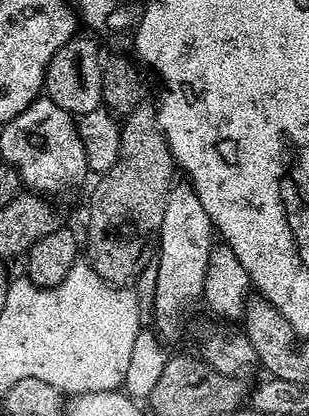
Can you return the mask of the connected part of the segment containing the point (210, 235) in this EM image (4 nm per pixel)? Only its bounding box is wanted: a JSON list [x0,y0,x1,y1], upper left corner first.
[153,183,215,338]

